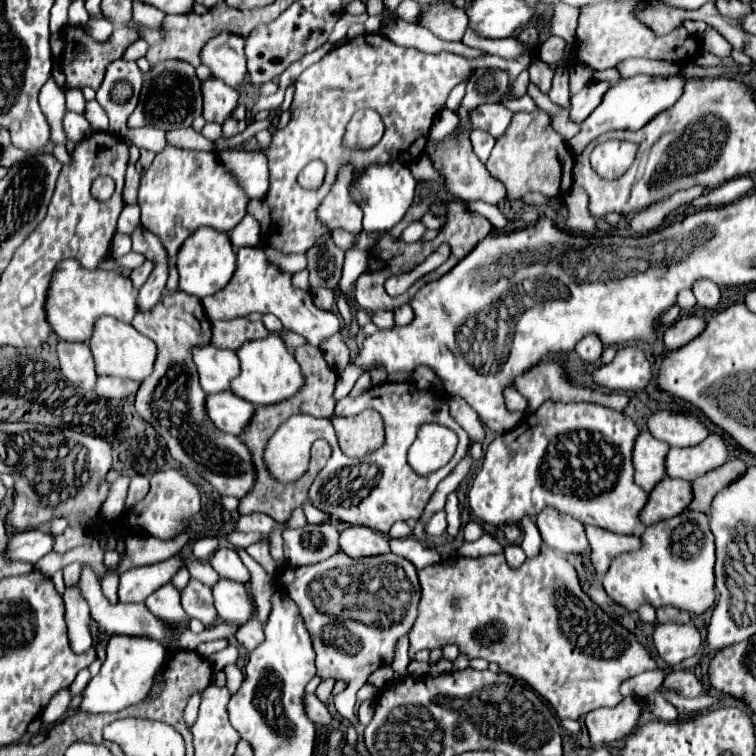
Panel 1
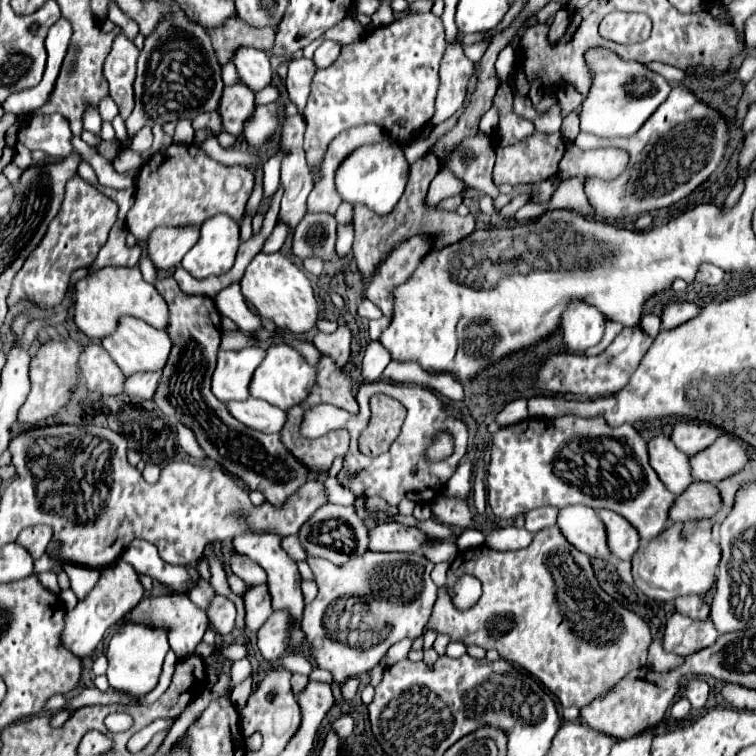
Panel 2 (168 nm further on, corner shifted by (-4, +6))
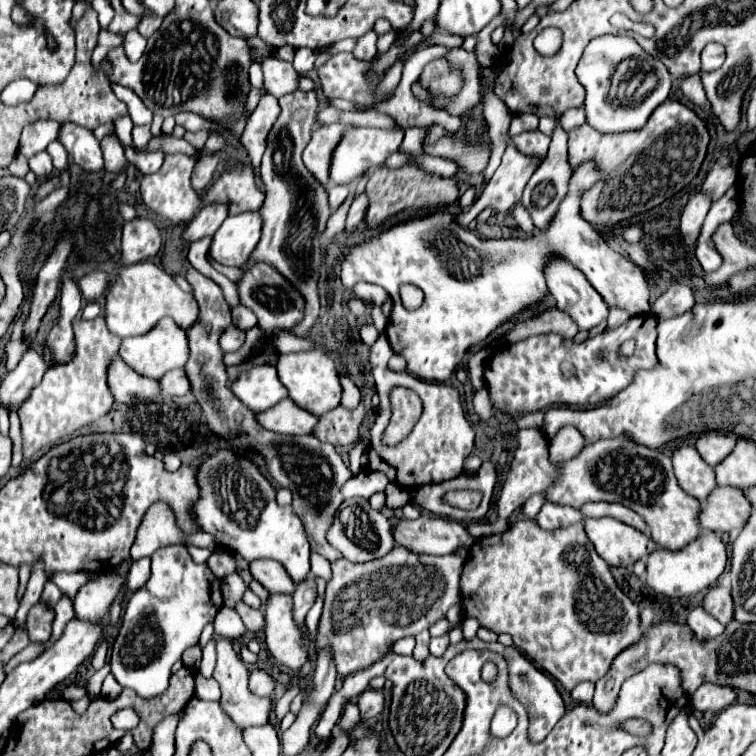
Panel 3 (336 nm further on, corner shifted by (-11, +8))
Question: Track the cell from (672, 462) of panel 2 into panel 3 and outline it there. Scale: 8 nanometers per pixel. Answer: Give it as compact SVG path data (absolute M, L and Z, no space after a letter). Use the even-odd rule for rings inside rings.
M690 445L678 447L672 453L672 465L680 487L698 501L704 501L708 493L716 487L714 469L704 463L704 459L696 453L694 447Z

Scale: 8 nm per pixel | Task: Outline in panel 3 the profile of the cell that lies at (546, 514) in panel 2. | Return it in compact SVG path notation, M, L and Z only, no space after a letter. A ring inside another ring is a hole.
M544 503L538 517L536 517L536 523L542 527L542 529L558 529L558 527L566 527L566 525L572 525L572 523L580 523L584 519L584 515L568 505L548 505Z

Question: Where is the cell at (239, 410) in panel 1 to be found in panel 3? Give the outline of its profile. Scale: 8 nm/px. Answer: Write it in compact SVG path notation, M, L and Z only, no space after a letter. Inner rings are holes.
M290 399L280 401L278 405L256 413L256 421L274 433L282 433L282 435L310 435L318 417L308 413L306 409L298 407L296 403L292 403Z

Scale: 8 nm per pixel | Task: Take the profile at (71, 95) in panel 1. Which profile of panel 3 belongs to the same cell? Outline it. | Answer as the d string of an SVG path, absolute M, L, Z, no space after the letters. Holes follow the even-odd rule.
M112 133L112 135L106 135L106 137L100 141L100 147L102 147L106 171L124 171L126 157L124 157L124 149L122 149L118 137L116 137L114 133Z

